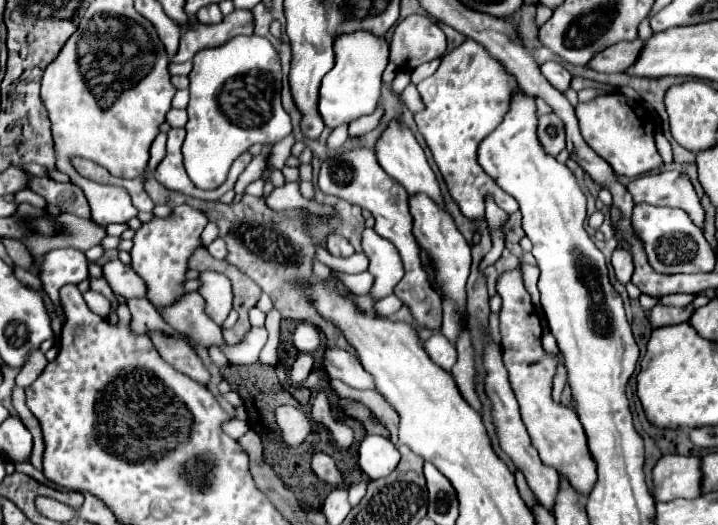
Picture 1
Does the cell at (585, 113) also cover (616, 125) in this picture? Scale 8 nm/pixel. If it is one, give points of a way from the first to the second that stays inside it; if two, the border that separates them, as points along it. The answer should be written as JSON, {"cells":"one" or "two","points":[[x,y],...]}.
{"cells":"one","points":[[597,123]]}

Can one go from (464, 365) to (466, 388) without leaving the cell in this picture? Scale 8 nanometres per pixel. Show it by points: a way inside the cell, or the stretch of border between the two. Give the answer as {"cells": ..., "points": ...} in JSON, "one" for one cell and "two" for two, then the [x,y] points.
{"cells":"one","points":[[466,377]]}

